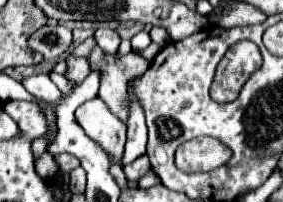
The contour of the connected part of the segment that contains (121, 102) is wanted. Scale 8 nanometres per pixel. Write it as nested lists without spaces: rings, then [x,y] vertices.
[[[94,48],[90,58],[92,70],[102,72],[98,96],[108,104],[112,114],[120,118],[124,124],[128,122],[128,80],[142,76],[150,66],[150,62],[142,56],[129,53],[124,58],[104,56],[100,48]]]

